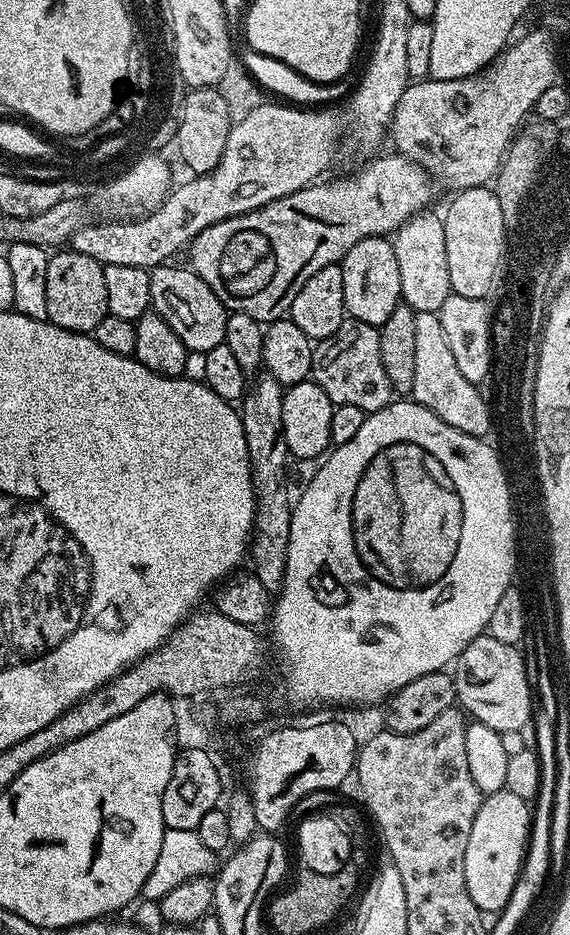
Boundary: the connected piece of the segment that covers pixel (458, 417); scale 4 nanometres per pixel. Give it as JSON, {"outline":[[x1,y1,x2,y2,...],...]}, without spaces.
{"outline":[[434,312,416,313,415,328,415,358,414,366,414,386,410,396,417,404,426,406,446,426,454,426,454,430,462,430,464,434,487,437,494,428,494,412,488,409,488,404,484,401,481,389,475,384,466,382,466,378,458,370,457,363,454,362,454,353,450,350,450,342,446,342,446,334,442,330,442,322,439,315]]}

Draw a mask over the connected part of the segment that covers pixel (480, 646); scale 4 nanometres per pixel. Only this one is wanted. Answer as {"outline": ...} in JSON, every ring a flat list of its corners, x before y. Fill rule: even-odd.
{"outline":[[485,634,474,638,454,661,459,707,475,723,490,726,490,730,498,733,524,732,534,716,534,684,520,650,515,644,498,642,498,638]]}

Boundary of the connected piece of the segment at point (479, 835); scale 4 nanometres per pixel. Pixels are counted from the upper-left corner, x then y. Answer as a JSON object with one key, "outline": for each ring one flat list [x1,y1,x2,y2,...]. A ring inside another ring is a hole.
{"outline":[[506,790,487,793,481,799,474,826,470,830,470,842,466,842,466,890,470,890,470,898,474,898,474,906,478,906,481,913,498,914,506,902,510,902,510,894,514,894,514,886,524,868,531,832,529,801]]}

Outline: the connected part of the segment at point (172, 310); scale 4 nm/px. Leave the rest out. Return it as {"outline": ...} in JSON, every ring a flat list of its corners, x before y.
{"outline":[[169,262,151,269,151,311,157,312,174,330,174,334,182,338,189,353,203,354,214,350,214,346,224,342,229,311,218,298,218,294,214,294,214,290,210,290,210,286,206,286,206,282,202,282,202,278,198,278,191,267,175,268,174,265,175,263]]}

